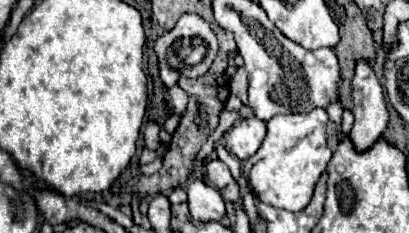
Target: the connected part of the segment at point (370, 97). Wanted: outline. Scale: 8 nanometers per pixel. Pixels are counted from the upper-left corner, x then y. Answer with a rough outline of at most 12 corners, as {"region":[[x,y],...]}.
{"region":[[368,60],[356,62],[350,138],[366,150],[388,122],[384,90]]}

